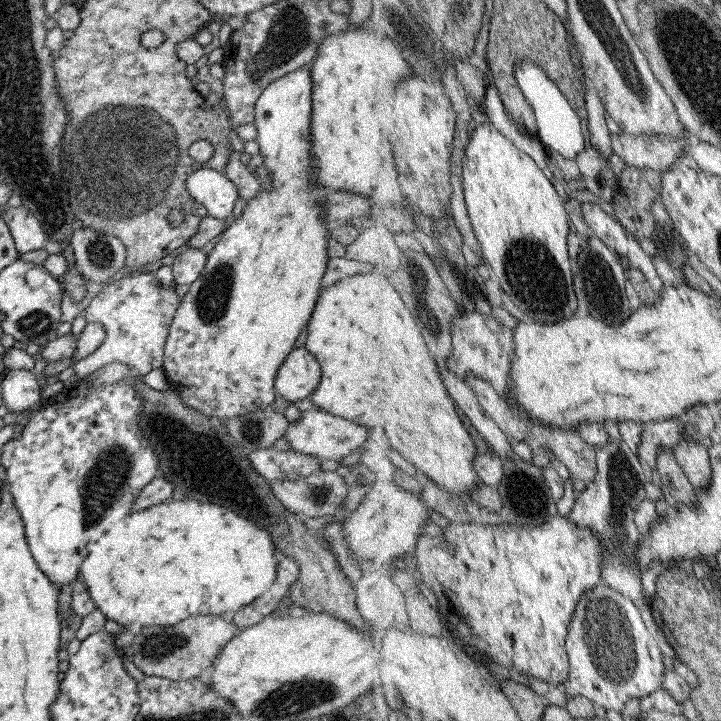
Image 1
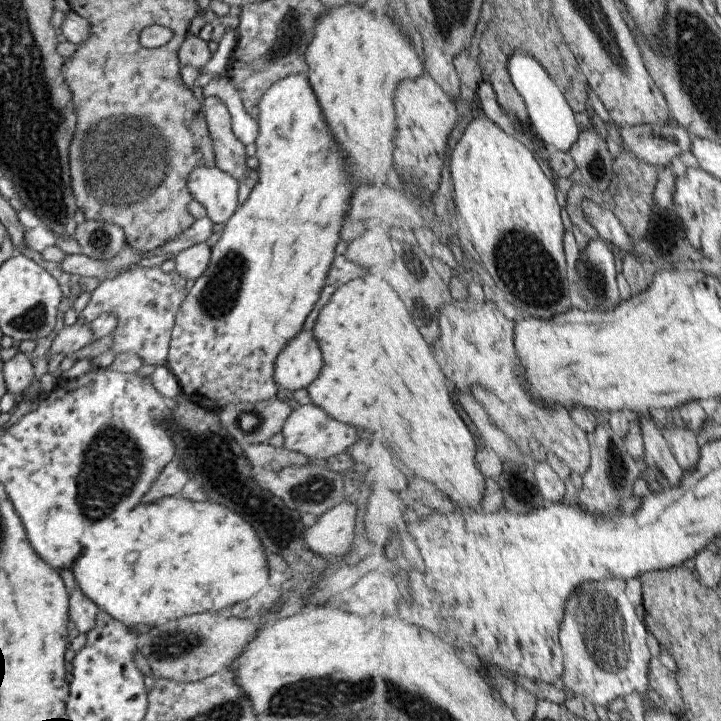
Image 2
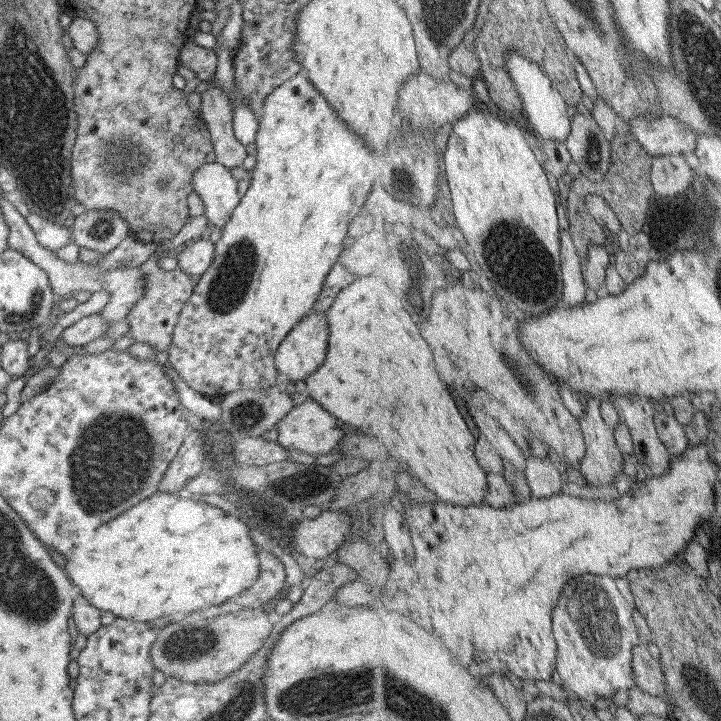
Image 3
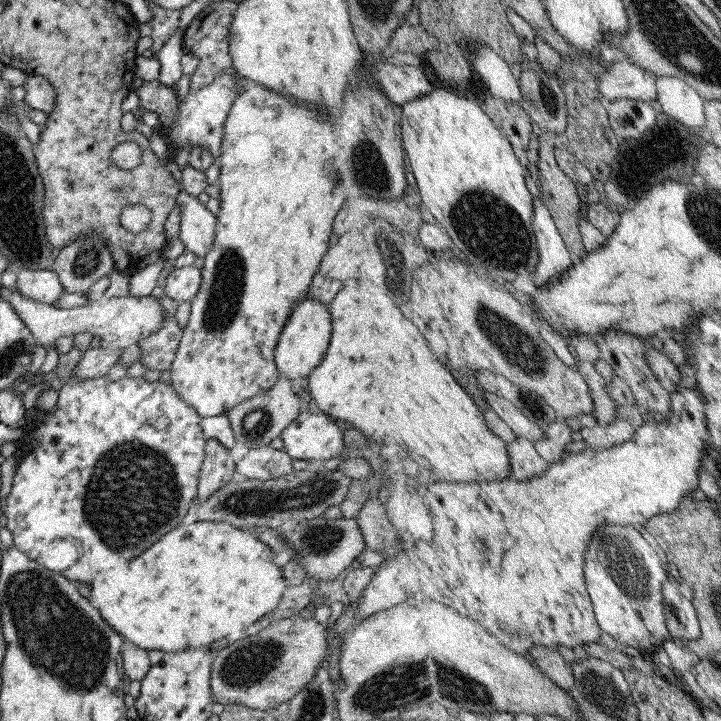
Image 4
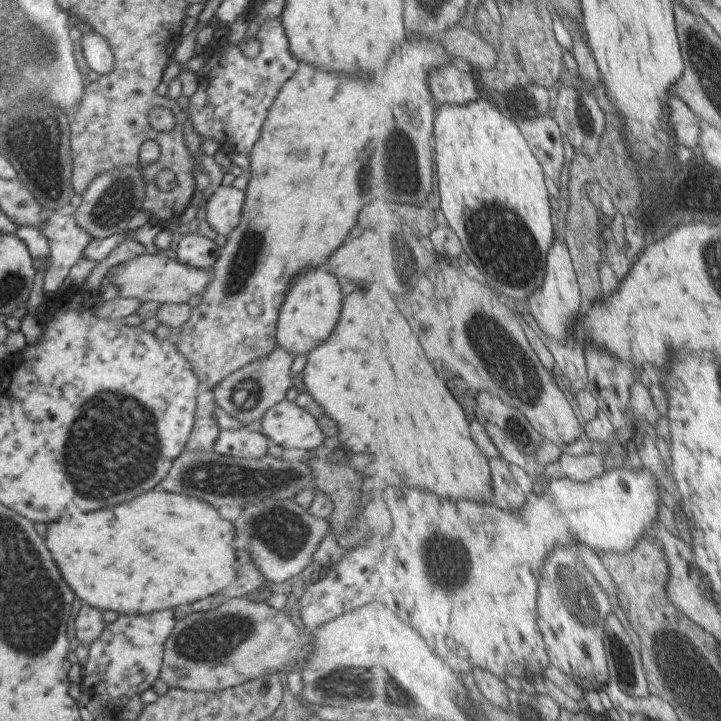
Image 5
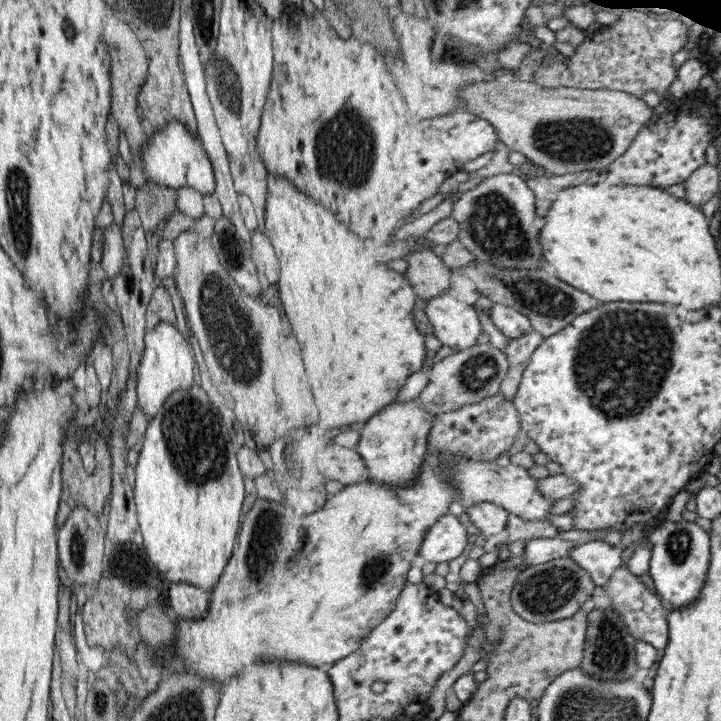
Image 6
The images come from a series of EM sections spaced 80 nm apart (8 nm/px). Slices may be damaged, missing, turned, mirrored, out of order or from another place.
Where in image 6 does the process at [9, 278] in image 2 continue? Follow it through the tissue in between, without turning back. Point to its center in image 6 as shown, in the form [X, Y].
[680, 559]

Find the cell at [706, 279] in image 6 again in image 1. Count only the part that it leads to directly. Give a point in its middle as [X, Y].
[180, 559]

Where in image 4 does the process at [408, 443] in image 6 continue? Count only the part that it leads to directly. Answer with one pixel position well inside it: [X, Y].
[303, 342]

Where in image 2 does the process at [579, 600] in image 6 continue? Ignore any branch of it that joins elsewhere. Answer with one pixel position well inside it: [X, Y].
[98, 240]

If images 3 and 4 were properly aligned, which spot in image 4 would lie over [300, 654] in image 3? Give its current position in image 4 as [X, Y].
[350, 660]

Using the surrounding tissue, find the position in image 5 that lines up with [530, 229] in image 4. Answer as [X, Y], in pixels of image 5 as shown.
[550, 259]

